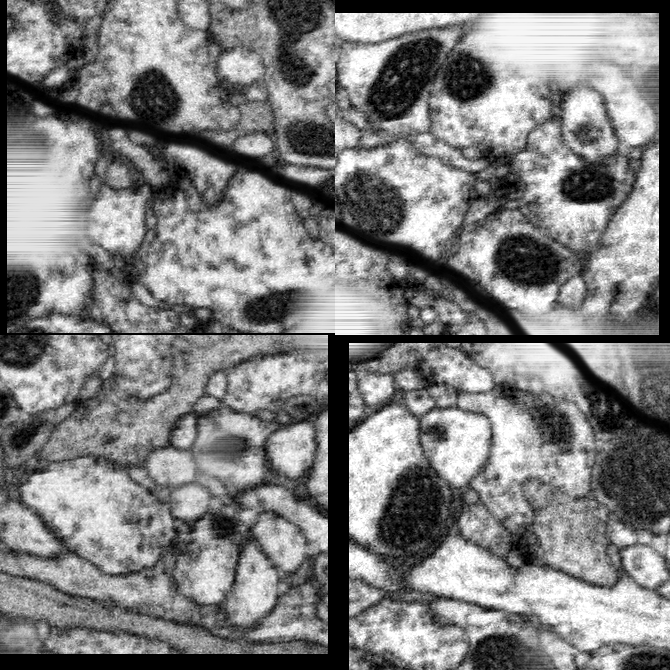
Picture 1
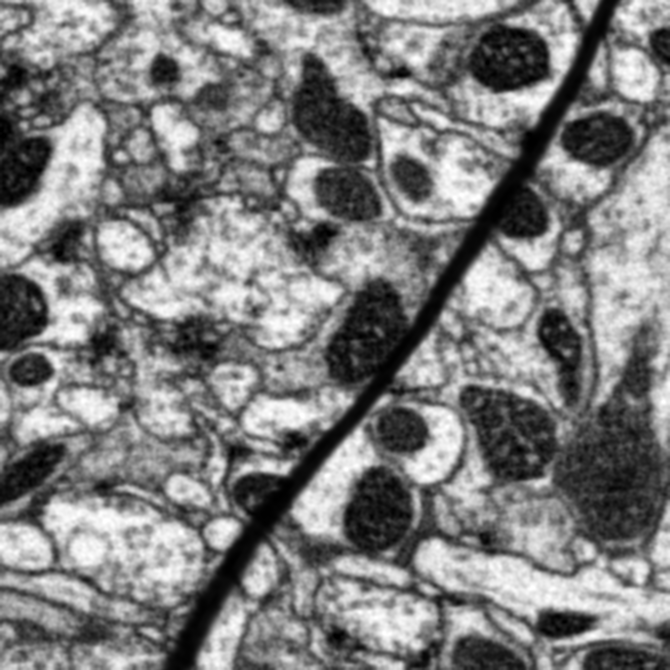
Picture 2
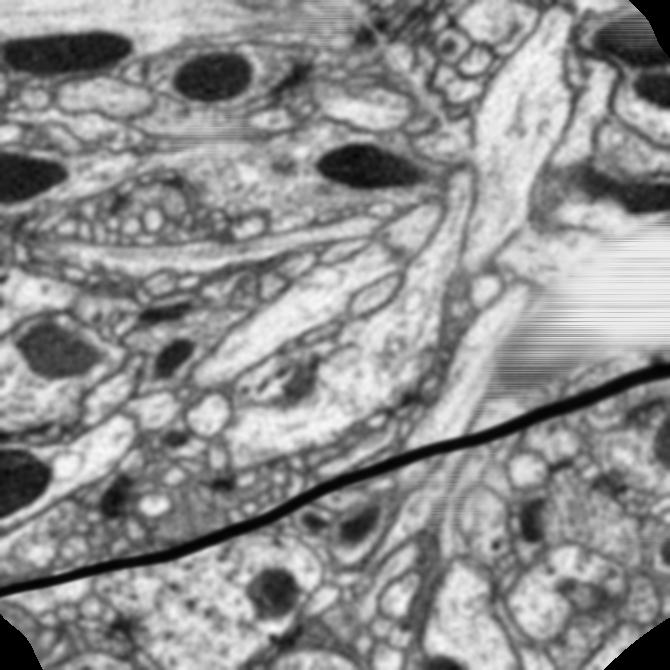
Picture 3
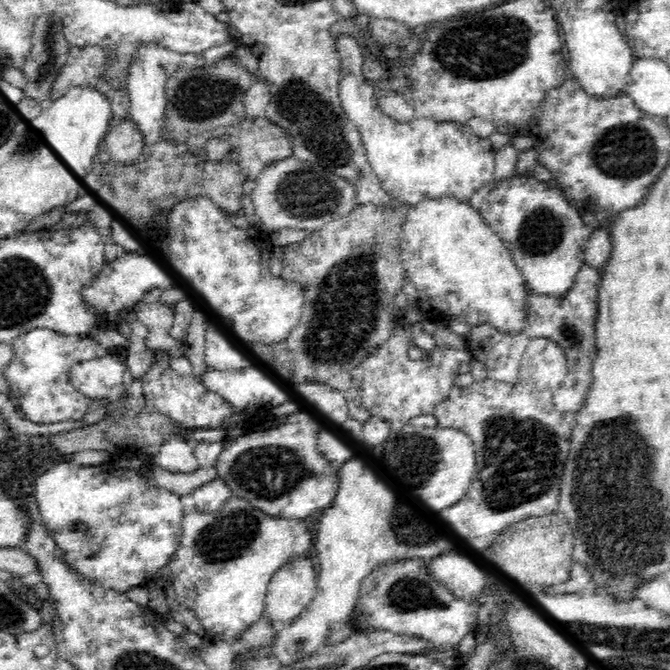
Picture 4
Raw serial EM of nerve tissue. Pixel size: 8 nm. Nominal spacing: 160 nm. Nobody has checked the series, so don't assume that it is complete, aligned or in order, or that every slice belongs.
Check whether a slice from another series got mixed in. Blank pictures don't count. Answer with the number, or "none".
3

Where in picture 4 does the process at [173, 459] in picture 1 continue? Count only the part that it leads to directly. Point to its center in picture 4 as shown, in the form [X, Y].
[179, 456]

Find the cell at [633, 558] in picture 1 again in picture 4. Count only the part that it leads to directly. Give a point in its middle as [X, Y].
[656, 594]

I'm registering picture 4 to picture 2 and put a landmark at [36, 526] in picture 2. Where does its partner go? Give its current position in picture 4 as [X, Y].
[31, 510]

